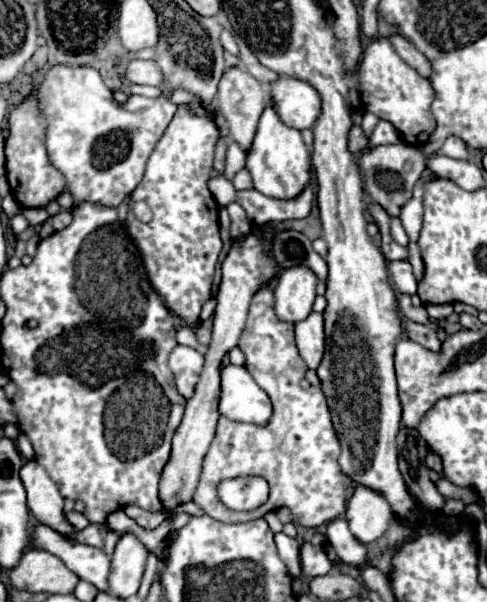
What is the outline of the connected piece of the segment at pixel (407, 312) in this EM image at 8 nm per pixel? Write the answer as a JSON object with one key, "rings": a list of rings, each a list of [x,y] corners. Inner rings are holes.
{"rings":[[[399,297],[399,299],[397,299],[397,303],[399,303],[401,313],[403,313],[407,319],[411,319],[411,321],[415,321],[415,323],[425,323],[425,325],[431,325],[431,327],[435,327],[435,329],[437,329],[437,333],[441,333],[441,331],[439,331],[439,327],[437,327],[437,321],[433,321],[433,323],[431,323],[431,319],[429,319],[429,315],[427,315],[425,307],[413,307],[409,297],[407,297],[407,299]]]}

